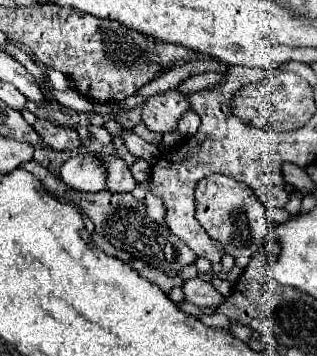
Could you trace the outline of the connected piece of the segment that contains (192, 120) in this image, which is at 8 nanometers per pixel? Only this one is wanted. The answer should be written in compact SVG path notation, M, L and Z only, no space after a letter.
M187 111L181 119L179 119L179 125L177 125L177 131L183 135L183 137L191 137L197 133L199 129L199 115L195 111Z

